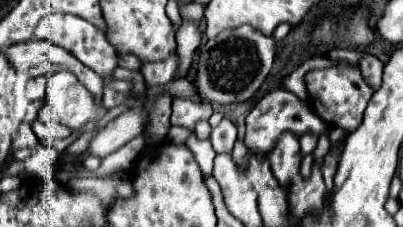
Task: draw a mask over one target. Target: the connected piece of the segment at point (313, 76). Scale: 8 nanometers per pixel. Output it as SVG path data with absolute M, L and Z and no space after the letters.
M340 60L336 66L322 68L322 70L310 70L304 80L306 80L306 90L308 90L308 104L328 126L338 126L346 134L358 128L358 124L364 118L364 110L374 94L374 88L368 86L358 64Z

